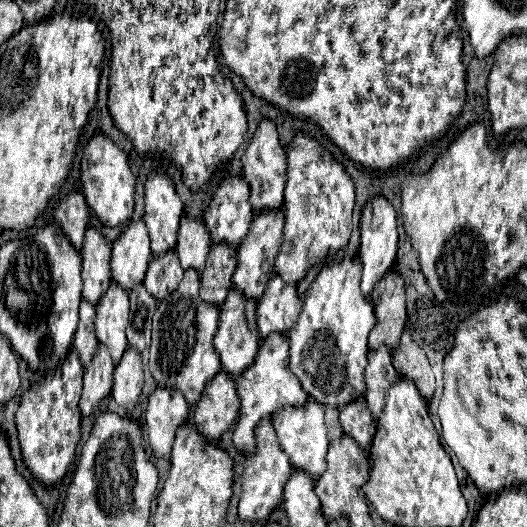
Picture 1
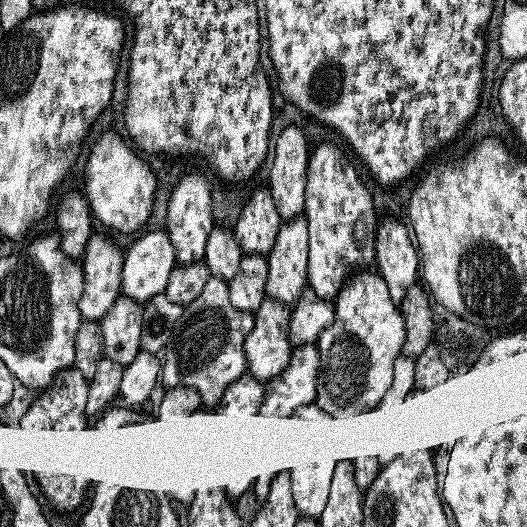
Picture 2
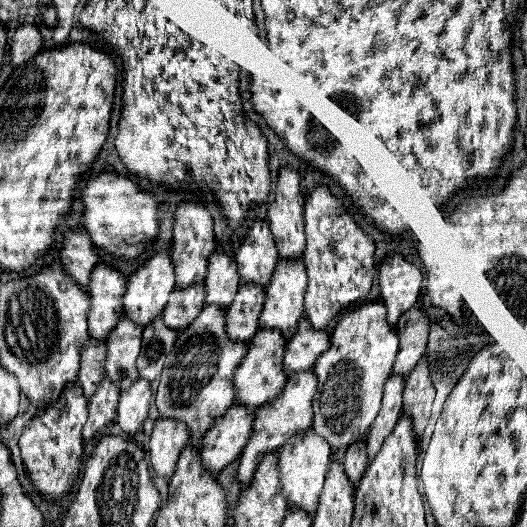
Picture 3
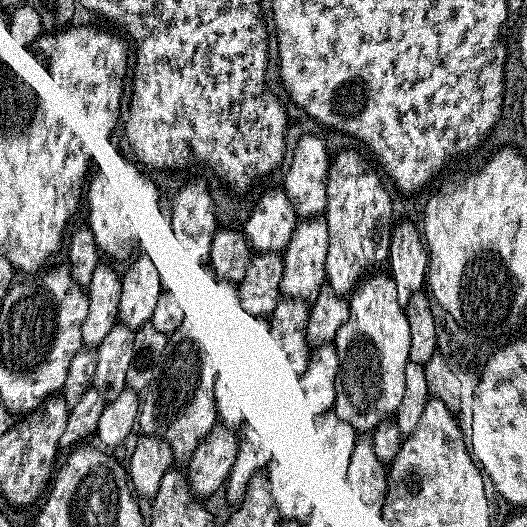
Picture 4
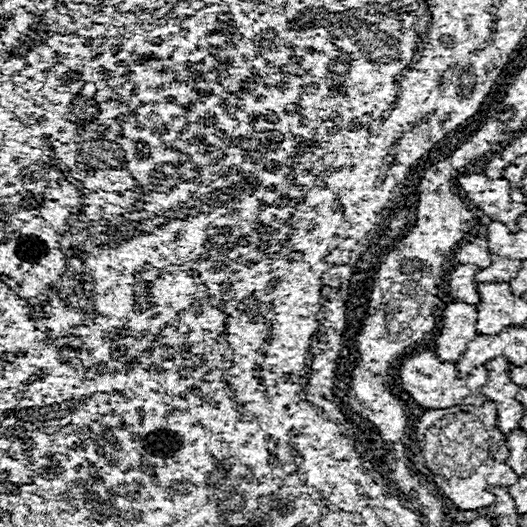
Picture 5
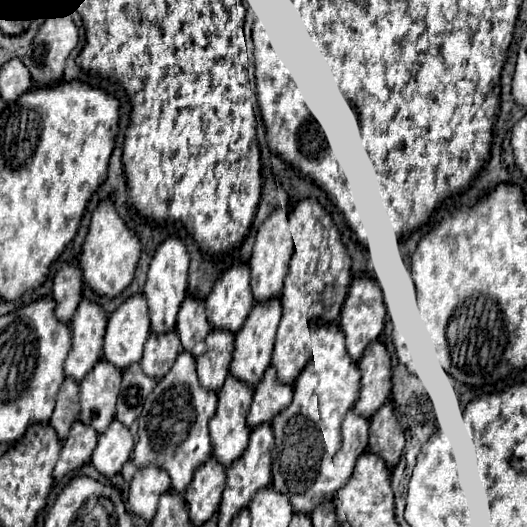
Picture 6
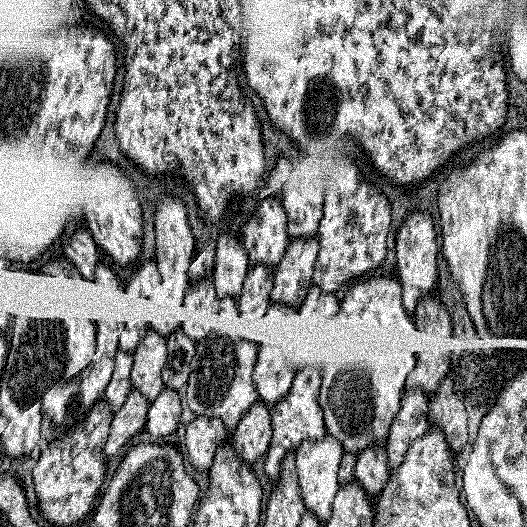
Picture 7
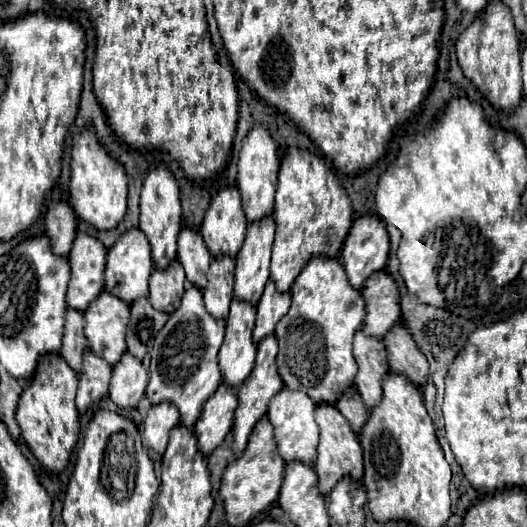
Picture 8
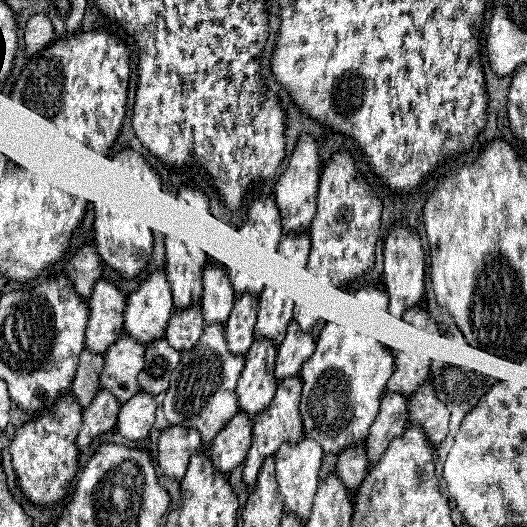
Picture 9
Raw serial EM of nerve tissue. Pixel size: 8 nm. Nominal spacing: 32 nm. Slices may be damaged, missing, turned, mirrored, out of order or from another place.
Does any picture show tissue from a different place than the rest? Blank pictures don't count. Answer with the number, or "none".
5

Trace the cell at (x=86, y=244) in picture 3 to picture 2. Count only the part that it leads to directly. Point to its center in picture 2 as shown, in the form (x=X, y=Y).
(x=74, y=217)

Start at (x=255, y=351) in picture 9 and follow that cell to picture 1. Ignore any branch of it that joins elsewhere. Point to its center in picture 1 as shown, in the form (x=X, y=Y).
(x=236, y=342)

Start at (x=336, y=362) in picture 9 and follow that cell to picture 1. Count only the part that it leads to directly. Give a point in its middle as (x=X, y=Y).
(x=330, y=348)

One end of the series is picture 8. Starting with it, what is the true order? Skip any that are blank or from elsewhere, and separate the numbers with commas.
8, 6, 2, 4, 3, 9, 7, 1

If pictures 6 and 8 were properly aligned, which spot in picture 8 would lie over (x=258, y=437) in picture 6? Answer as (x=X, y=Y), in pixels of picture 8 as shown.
(x=264, y=350)

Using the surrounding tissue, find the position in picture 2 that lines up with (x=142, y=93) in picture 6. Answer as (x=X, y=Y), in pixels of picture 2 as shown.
(x=146, y=12)

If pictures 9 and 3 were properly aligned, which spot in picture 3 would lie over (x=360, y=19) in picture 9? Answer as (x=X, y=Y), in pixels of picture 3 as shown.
(x=351, y=42)

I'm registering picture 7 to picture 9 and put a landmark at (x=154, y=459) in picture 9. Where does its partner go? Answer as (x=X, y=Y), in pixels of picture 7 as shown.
(x=183, y=451)

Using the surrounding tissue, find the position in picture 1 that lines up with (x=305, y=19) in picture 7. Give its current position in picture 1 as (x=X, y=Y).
(x=279, y=7)

